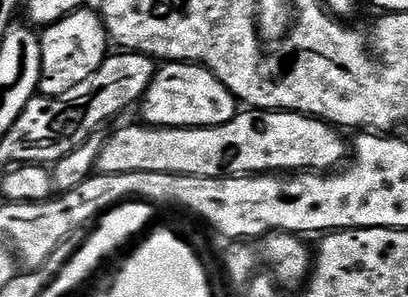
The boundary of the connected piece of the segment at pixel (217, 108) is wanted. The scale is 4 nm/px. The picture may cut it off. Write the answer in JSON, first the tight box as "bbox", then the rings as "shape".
{"bbox":[142,62,238,128],"shape":[[[168,62],[157,74],[142,101],[145,125],[153,128],[217,128],[230,122],[238,111],[238,101],[210,70],[200,64]]]}

